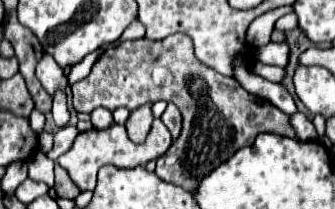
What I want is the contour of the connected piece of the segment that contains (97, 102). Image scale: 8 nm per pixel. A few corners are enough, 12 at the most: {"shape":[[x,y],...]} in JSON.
{"shape":[[184,33],[106,49],[73,107],[174,103],[155,172],[190,193],[262,131],[298,139]]}

